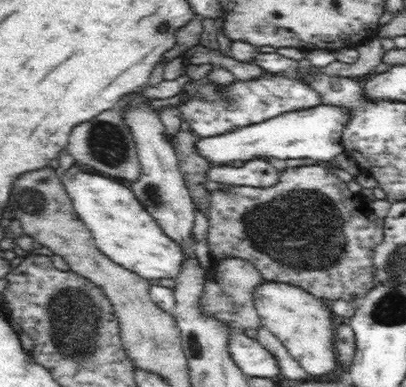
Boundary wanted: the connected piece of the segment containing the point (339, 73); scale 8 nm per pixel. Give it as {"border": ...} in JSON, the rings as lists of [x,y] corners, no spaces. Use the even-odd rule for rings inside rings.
{"border":[[[373,34],[364,44],[355,48],[358,53],[357,61],[354,64],[344,64],[338,60],[324,67],[315,67],[315,73],[322,73],[328,76],[354,78],[355,76],[366,76],[374,71],[374,68],[382,62],[384,48],[381,44],[382,36]]]}

